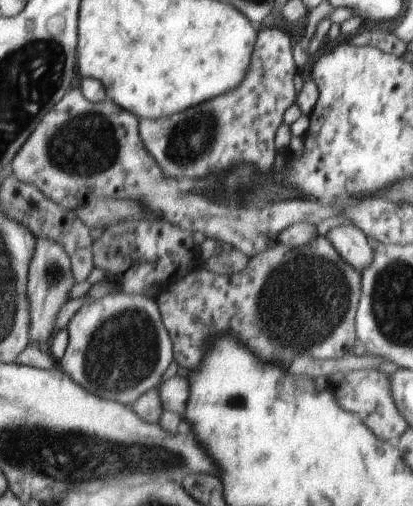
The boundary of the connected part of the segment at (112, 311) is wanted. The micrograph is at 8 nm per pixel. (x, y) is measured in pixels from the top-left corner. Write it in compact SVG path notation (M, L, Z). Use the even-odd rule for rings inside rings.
M112 291L104 298L93 300L85 305L68 326L71 334L70 345L65 358L60 360L62 369L75 380L104 398L132 407L141 397L143 392L148 393L149 388L159 384L163 372L169 368L173 360L175 346L171 346L171 338L161 322L157 304L147 296L135 296Z

